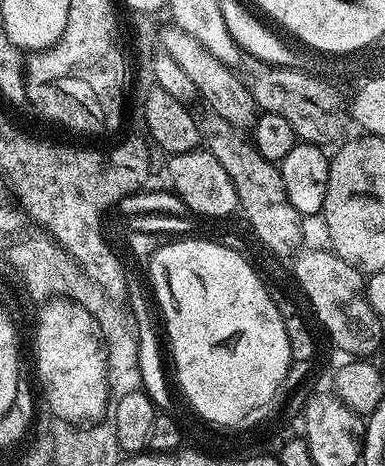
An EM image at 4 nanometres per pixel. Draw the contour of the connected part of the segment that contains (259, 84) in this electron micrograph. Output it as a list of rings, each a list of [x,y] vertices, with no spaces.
[[[262,65],[251,77],[247,76],[245,82],[259,110],[262,113],[280,115],[280,119],[288,119],[299,142],[330,147],[330,144],[333,146],[342,141],[342,126],[345,121],[342,103],[338,94],[326,88],[326,85],[319,85],[318,78],[313,74],[299,68],[283,69],[277,65]]]

